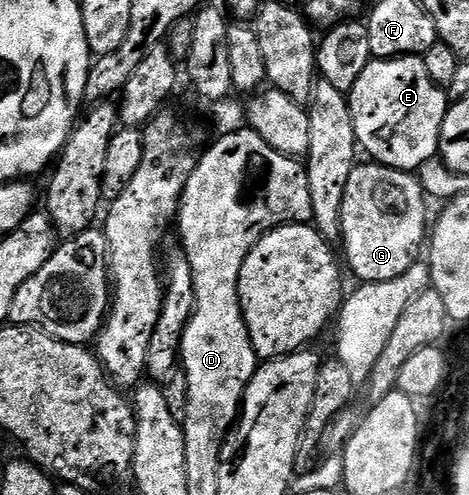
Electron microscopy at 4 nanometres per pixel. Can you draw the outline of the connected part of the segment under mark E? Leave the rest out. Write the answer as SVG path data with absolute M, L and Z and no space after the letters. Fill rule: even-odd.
M398 56L394 60L377 60L373 58L366 66L366 70L362 70L362 75L358 78L358 82L354 82L352 91L347 93L348 105L350 106L350 114L354 122L354 134L356 135L357 145L361 149L364 148L369 152L371 159L377 164L385 164L387 168L397 168L403 172L415 173L416 168L423 166L427 160L436 160L440 151L440 135L442 134L442 122L446 118L450 107L450 97L445 89L440 88L430 78L430 74L426 74L426 62L423 56Z

